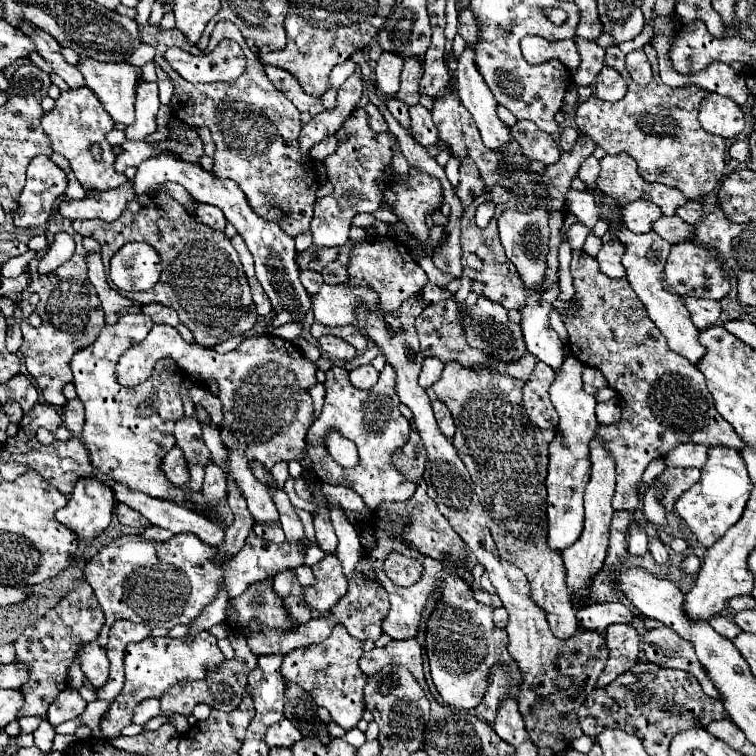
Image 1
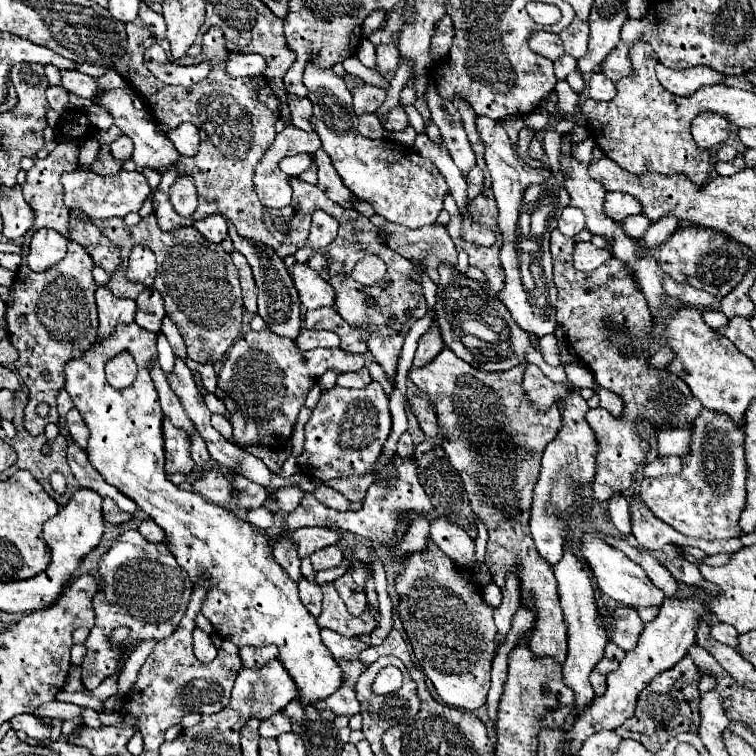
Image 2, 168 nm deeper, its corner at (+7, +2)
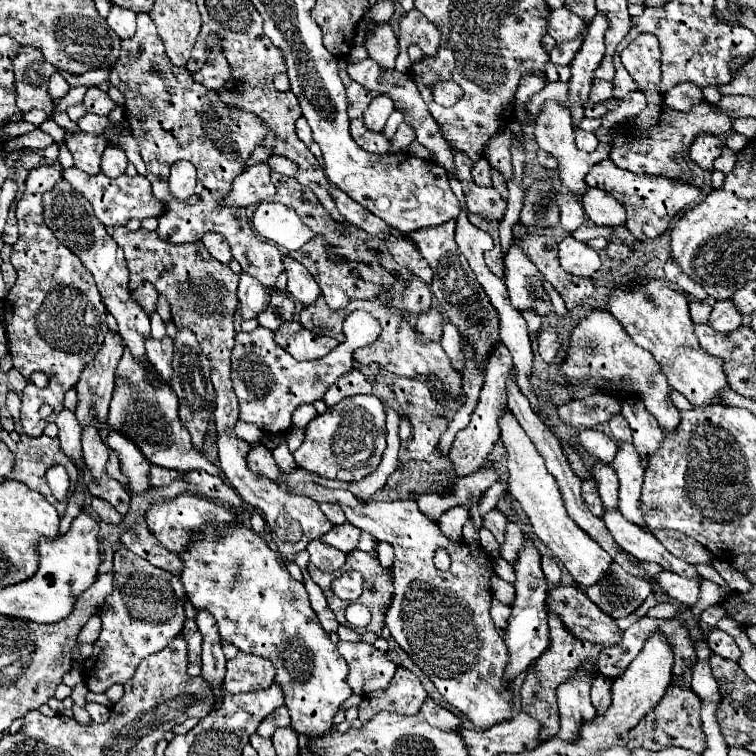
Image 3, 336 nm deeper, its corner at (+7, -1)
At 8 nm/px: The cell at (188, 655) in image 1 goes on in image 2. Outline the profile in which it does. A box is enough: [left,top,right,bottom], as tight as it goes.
[194,627,218,663]

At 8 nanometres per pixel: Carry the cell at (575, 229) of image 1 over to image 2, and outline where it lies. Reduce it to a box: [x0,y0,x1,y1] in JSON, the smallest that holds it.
[558,207,586,237]

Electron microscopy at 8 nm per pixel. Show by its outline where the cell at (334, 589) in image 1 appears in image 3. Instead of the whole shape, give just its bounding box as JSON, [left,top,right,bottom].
[306,538,346,572]

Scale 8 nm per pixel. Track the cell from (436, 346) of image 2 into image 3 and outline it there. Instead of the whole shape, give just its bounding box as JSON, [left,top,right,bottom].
[416,308,442,342]

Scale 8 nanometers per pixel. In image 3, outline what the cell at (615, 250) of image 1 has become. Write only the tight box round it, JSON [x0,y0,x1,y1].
[558,236,600,276]

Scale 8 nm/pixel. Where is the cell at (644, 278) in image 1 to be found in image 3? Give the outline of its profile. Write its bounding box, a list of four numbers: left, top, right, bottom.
[534,100,612,194]

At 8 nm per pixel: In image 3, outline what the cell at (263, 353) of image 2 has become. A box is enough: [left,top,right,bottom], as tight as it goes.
[232,310,380,436]

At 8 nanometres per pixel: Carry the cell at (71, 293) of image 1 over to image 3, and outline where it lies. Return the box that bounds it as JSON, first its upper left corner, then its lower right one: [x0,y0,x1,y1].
[2,162,108,436]

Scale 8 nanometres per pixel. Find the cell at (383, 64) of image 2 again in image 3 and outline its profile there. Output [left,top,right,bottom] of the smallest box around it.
[366,22,398,68]

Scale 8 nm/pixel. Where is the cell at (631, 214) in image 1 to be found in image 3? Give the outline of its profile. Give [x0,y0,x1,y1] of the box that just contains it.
[580,188,626,226]

